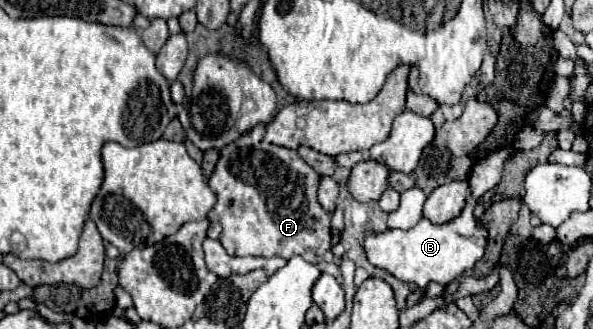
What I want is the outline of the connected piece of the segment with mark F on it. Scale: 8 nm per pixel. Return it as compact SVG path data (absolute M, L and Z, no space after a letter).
M260 123L251 131L243 133L233 143L225 145L219 151L219 161L215 163L213 175L209 179L209 187L217 195L217 203L213 211L219 217L223 227L219 235L219 243L225 247L229 255L253 255L253 257L283 257L291 259L293 255L301 255L309 263L321 263L325 251L331 249L331 215L317 201L317 185L319 175L297 155L297 151L287 147L277 147L271 143L263 143L263 128Z

